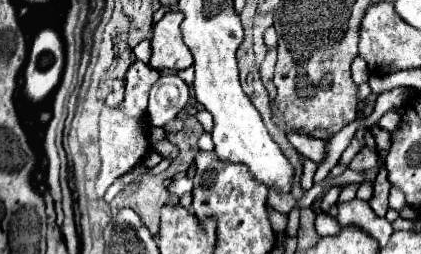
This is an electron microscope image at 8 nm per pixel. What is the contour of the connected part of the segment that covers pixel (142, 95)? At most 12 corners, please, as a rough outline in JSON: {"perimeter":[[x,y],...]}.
{"perimeter":[[142,61],[126,73],[122,111],[100,115],[106,189],[150,151],[146,103],[160,77]]}

